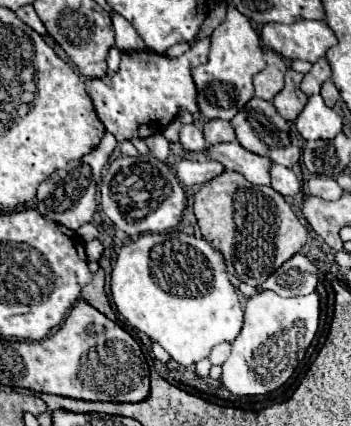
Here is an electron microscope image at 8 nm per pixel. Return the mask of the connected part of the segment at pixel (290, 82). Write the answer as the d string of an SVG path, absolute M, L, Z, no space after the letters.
M288 69L286 71L286 85L284 89L272 99L274 107L278 109L278 113L286 119L286 121L294 121L300 111L304 109L306 105L306 95L300 91L300 81L302 81L302 73L294 71L294 69Z

